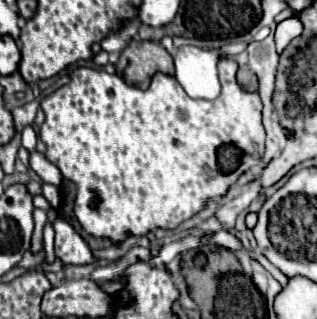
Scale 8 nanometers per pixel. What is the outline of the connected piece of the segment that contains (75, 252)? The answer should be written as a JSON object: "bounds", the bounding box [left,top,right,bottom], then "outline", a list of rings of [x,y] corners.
{"bounds":[55,219,93,265],"outline":[[[55,219],[55,253],[65,265],[87,265],[93,263],[89,245],[81,235],[63,219]]]}

